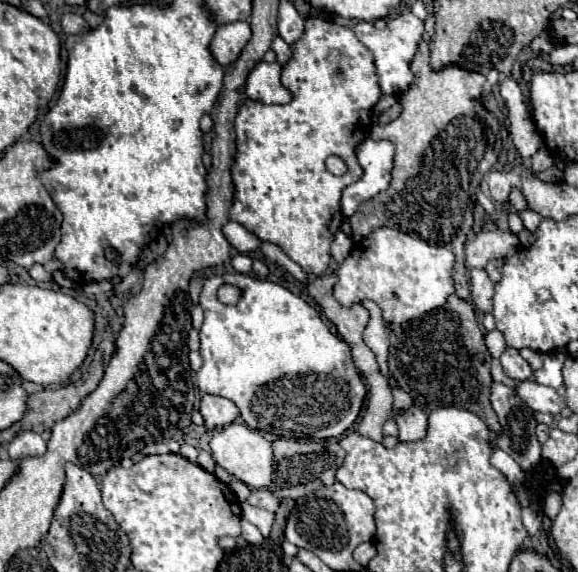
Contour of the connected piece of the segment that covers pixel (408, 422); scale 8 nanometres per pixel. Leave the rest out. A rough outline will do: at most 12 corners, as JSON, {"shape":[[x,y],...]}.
{"shape":[[411,406],[393,414],[403,442],[423,440],[429,416]]}

